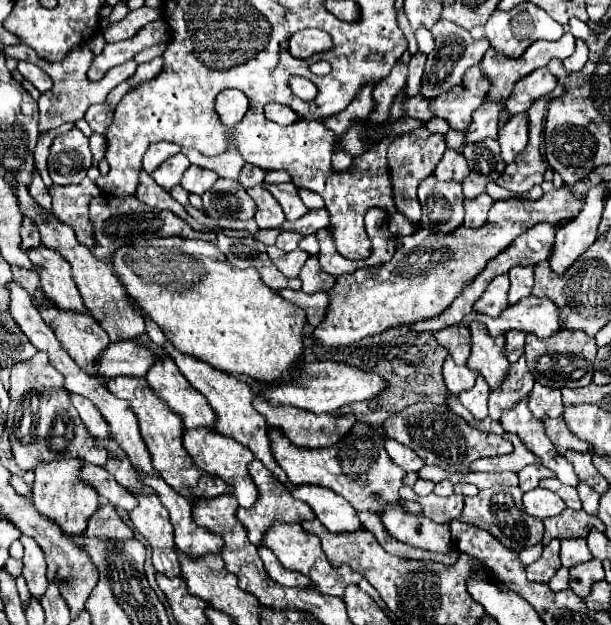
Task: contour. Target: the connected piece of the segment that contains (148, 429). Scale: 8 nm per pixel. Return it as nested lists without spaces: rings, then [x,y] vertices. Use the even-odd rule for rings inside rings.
[[[112,377],[108,381],[108,391],[114,393],[116,397],[122,397],[122,399],[130,401],[130,409],[138,417],[140,435],[142,435],[148,451],[150,451],[152,467],[180,495],[188,497],[190,501],[198,501],[198,499],[208,499],[208,497],[218,497],[218,495],[232,493],[230,485],[226,485],[220,477],[214,477],[214,475],[210,475],[202,469],[196,469],[192,457],[182,447],[182,437],[180,437],[182,435],[182,419],[176,413],[170,413],[170,409],[166,409],[166,405],[162,405],[158,401],[158,397],[154,397],[154,391],[150,391],[144,377]]]

